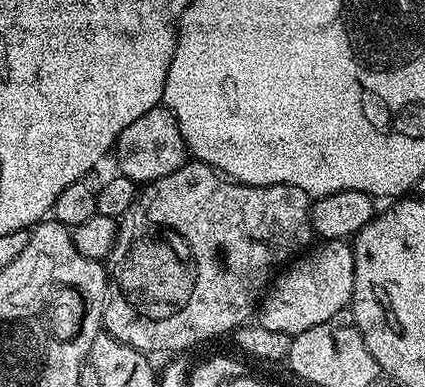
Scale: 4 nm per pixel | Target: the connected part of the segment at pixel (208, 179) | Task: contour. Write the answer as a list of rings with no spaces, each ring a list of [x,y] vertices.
[[[196,159],[180,165],[175,172],[164,178],[150,181],[139,191],[138,197],[132,202],[130,209],[118,220],[118,236],[115,238],[115,245],[112,246],[110,255],[104,260],[108,273],[106,313],[102,315],[105,331],[109,332],[111,336],[115,336],[120,342],[133,348],[139,348],[140,351],[147,354],[155,354],[154,352],[182,354],[186,352],[185,348],[190,348],[193,344],[200,343],[201,340],[210,340],[213,336],[224,335],[225,332],[226,335],[233,333],[235,328],[242,327],[255,315],[276,269],[311,247],[312,241],[315,239],[314,227],[310,224],[311,203],[312,197],[304,190],[300,190],[300,186],[273,184],[265,188],[264,186],[239,184],[237,180],[223,176],[212,166],[202,164]]]

